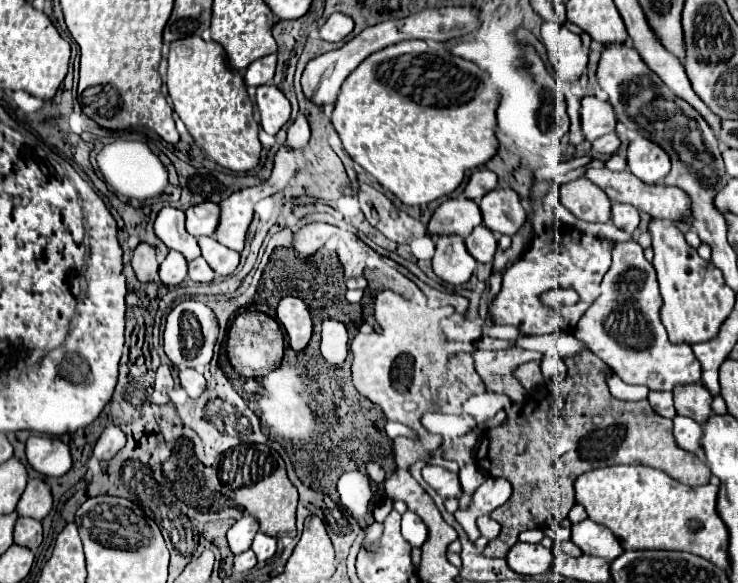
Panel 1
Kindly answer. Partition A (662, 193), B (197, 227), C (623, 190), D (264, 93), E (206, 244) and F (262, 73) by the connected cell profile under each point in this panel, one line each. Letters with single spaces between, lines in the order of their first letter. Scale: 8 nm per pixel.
A C
B
D
E
F

